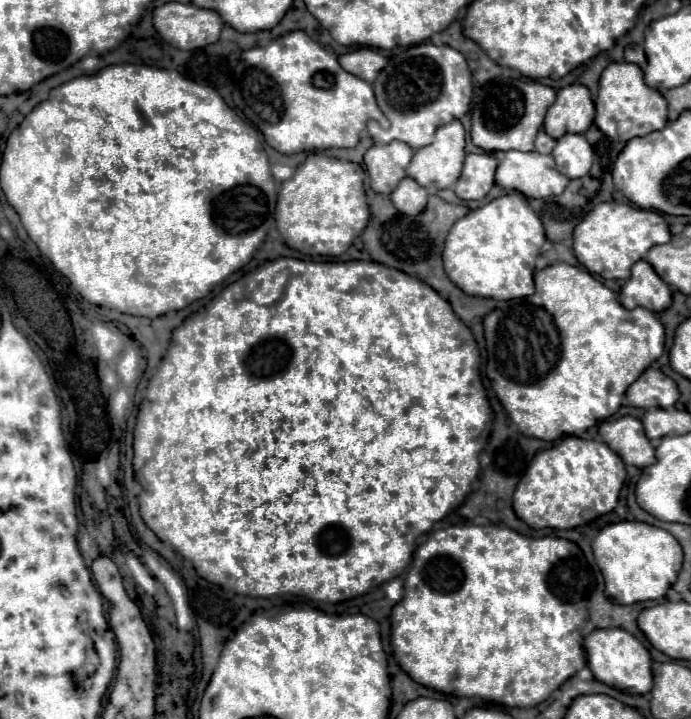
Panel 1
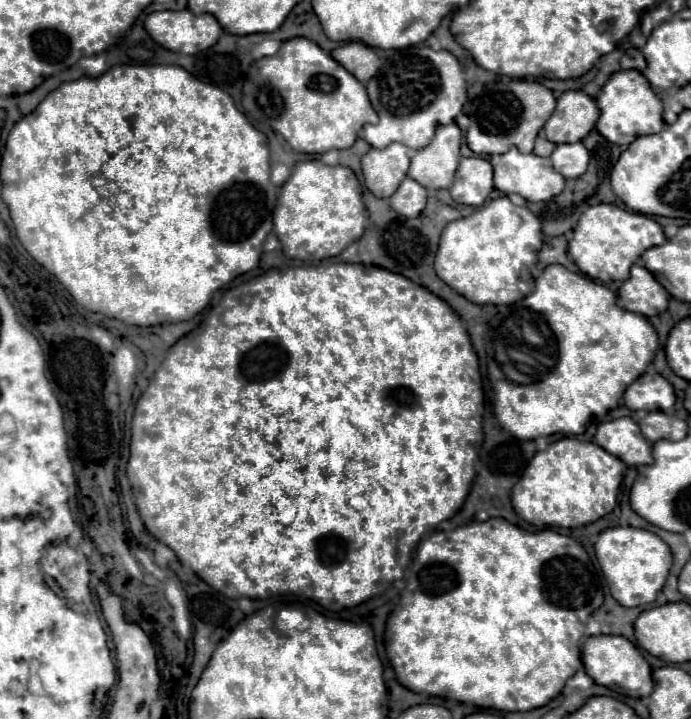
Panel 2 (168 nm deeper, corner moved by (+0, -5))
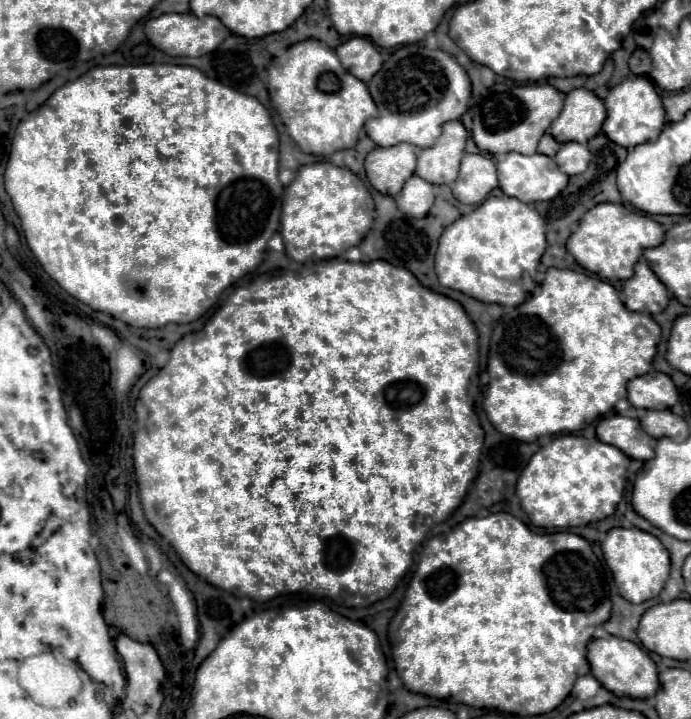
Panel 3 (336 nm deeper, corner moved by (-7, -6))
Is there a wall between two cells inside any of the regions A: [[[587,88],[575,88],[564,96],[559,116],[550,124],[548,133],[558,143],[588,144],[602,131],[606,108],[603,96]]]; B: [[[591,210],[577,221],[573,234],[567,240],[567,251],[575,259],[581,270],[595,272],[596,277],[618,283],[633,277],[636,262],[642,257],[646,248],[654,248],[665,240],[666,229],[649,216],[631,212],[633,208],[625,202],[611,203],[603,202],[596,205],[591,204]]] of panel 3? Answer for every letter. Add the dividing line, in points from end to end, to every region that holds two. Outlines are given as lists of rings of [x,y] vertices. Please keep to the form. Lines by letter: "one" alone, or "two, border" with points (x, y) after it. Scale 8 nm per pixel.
A: one
B: one

